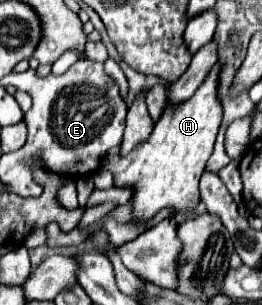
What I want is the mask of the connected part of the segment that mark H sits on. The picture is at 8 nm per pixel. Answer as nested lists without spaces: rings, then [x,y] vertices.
[[[217,62],[189,100],[179,104],[167,102],[151,136],[133,148],[133,152],[127,156],[107,156],[103,160],[103,168],[113,174],[117,186],[133,186],[135,194],[131,202],[135,204],[135,220],[151,220],[151,216],[165,206],[191,210],[199,204],[199,178],[213,152],[223,118],[223,106],[217,96],[219,72],[221,66]]]

